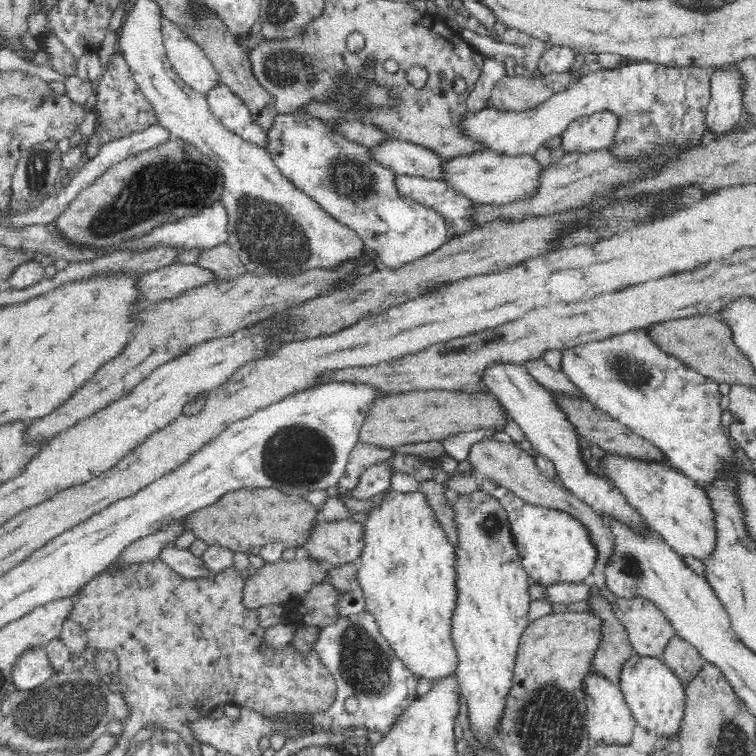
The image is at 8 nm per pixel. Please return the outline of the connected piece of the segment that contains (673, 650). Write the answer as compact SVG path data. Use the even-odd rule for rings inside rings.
M677 635L672 636L666 643L661 657L684 683L693 677L703 663L700 651L692 646L692 643Z

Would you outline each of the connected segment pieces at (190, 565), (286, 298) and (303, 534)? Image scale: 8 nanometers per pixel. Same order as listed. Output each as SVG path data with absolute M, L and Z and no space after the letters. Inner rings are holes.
M166 541L159 552L160 562L184 578L209 576L208 571L202 565L202 560L194 556L189 549L178 548L174 541Z
M342 268L335 274L326 274L322 270L308 270L297 276L262 276L244 272L229 281L210 280L186 289L182 294L140 307L127 318L133 324L133 329L122 350L114 358L106 360L52 414L42 420L30 422L22 432L22 442L28 446L51 439L79 420L93 415L106 404L119 399L146 378L147 374L184 354L190 347L232 336L238 330L250 327L276 311L325 294L327 284L336 275L346 274L348 271L349 268Z
M238 487L226 491L220 498L201 509L187 514L179 521L183 532L192 532L198 540L203 540L209 546L220 545L236 553L236 551L260 551L262 546L276 539L299 544L307 537L309 524L315 517L315 506L308 502L303 495L289 495L278 489L259 489L256 487Z

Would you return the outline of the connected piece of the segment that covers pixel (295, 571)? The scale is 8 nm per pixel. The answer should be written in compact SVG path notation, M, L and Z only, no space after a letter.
M300 555L290 562L280 558L274 563L268 563L253 576L244 578L242 586L242 598L240 598L240 605L246 613L257 611L260 607L265 605L285 605L290 598L304 594L312 582L325 582L327 572L320 571L319 565L312 563L312 560Z

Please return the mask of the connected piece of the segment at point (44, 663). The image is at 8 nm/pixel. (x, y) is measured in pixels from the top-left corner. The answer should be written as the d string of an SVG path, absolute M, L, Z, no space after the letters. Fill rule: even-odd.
M43 645L26 647L11 662L11 684L16 690L30 690L42 684L53 672Z

